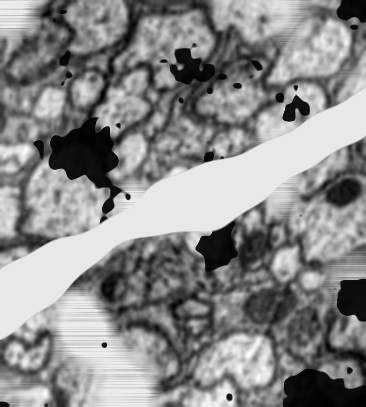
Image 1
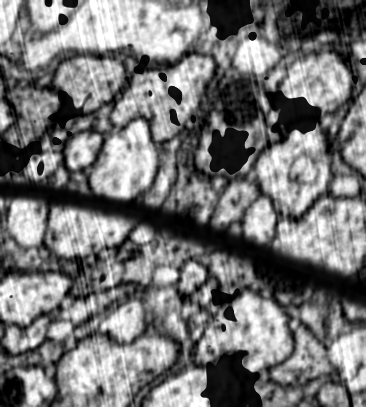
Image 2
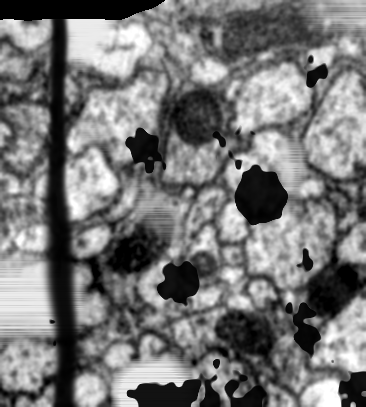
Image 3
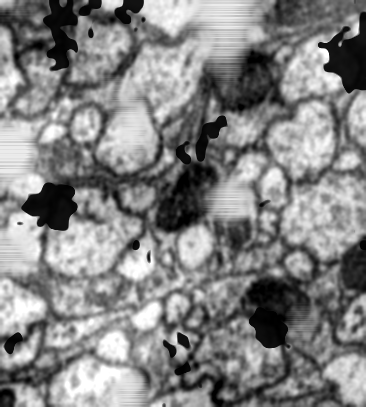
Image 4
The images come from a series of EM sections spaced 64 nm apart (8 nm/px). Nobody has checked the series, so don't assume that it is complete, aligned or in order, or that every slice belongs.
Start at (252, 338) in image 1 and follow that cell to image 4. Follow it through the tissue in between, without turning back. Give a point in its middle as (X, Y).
(244, 354)

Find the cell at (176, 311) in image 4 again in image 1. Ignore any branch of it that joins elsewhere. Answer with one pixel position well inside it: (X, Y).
(194, 308)

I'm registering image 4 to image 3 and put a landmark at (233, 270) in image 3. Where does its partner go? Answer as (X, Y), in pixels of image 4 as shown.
(268, 238)

